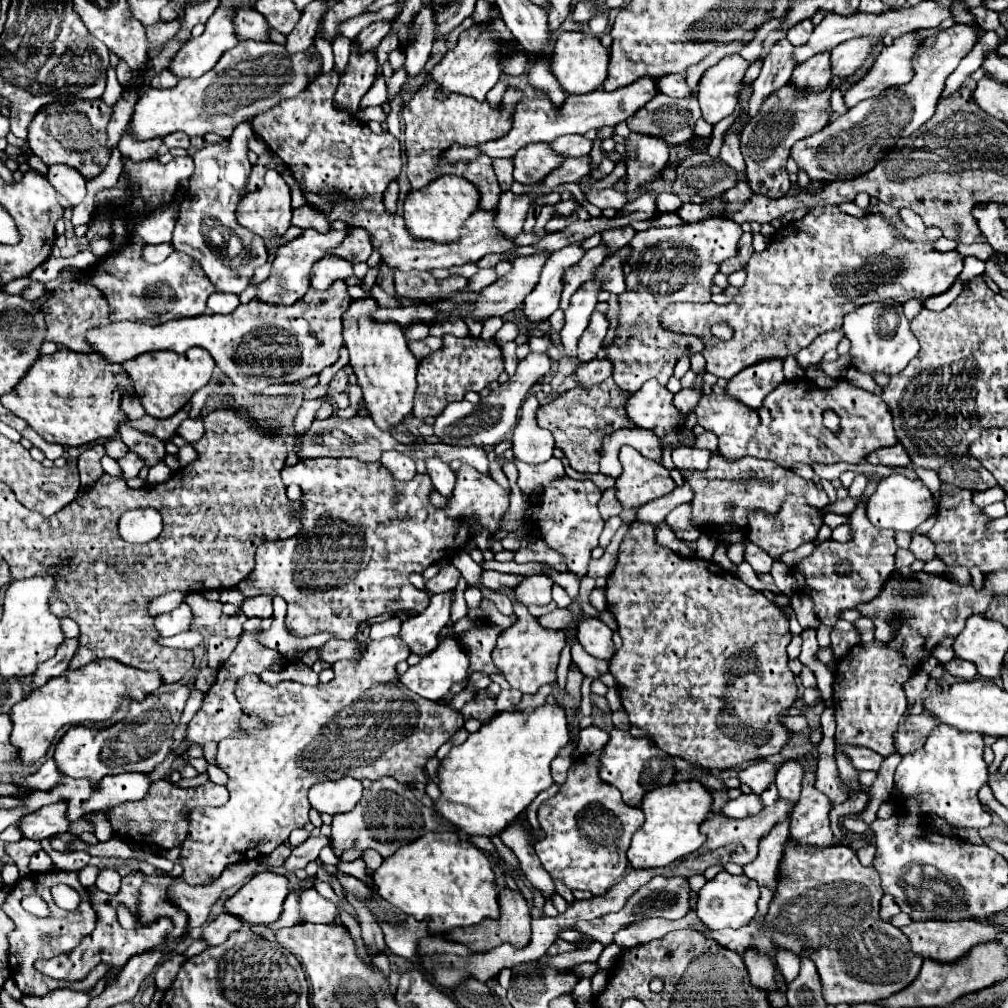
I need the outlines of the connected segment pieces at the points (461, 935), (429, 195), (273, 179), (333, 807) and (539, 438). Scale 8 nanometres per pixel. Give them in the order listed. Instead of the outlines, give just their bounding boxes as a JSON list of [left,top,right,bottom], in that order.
[[444,889,530,951],[404,175,480,241],[236,169,290,239],[308,777,362,815],[512,395,554,463]]

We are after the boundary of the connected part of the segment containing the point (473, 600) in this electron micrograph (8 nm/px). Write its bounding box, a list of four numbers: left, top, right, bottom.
[464,587,483,610]

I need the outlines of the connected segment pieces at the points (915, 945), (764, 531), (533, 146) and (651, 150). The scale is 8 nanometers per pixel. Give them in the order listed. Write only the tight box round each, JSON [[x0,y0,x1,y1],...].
[[902,919,1004,963],[746,495,822,559],[514,143,564,185],[626,133,668,197]]

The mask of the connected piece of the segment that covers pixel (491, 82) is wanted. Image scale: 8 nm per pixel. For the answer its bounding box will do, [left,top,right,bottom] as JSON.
[428,17,516,101]

